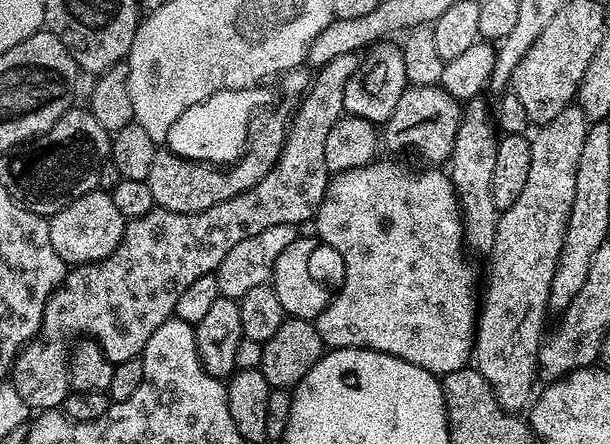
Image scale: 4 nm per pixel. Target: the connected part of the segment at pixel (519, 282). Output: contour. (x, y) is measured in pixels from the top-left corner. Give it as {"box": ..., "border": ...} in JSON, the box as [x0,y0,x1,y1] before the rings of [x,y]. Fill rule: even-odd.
{"box":[473,103,589,411],"border":[[[572,103],[548,125],[540,125],[530,138],[529,179],[517,203],[502,210],[489,254],[491,278],[487,294],[482,294],[475,326],[473,367],[489,383],[502,409],[523,411],[536,392],[539,346],[545,340],[543,319],[548,316],[549,287],[557,271],[569,211],[573,211],[573,191],[577,191],[577,159],[585,143],[589,122]]]}

